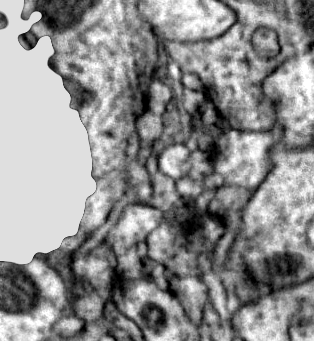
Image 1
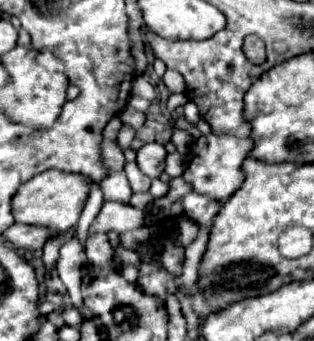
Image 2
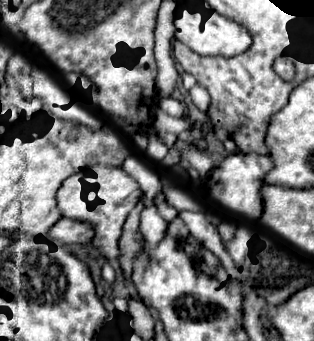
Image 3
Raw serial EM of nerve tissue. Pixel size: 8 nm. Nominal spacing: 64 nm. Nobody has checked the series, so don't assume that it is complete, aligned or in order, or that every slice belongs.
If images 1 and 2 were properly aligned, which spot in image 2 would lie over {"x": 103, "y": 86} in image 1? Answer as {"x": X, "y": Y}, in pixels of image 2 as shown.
{"x": 87, "y": 81}

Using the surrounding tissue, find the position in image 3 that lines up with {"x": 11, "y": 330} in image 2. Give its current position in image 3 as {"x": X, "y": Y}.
{"x": 67, "y": 326}

